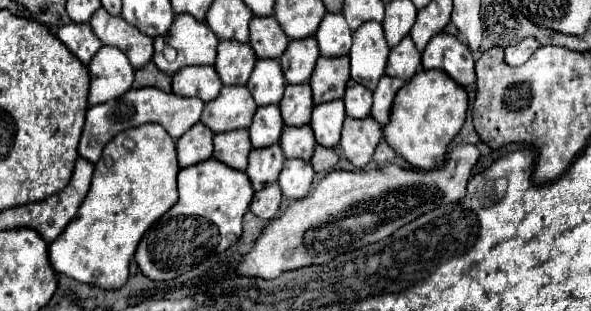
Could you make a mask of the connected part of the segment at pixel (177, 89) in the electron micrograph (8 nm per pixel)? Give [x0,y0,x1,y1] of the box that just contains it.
[173,66,221,102]

